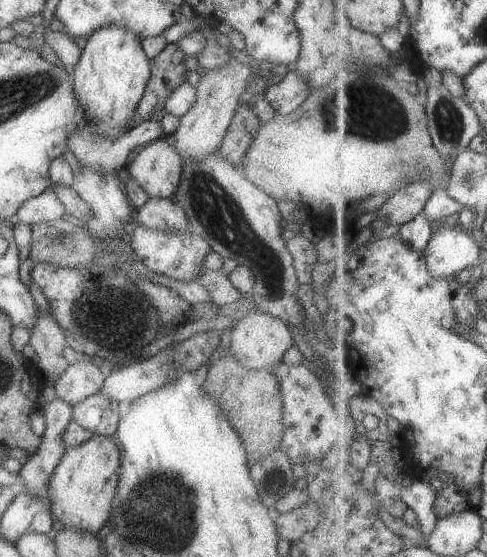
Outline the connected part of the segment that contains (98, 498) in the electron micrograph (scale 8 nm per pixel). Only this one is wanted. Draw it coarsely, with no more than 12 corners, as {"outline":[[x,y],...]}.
{"outline":[[94,434],[49,481],[53,520],[97,534],[109,521],[122,451]]}

